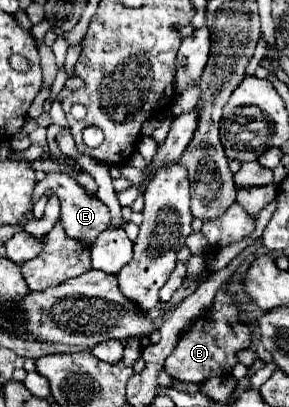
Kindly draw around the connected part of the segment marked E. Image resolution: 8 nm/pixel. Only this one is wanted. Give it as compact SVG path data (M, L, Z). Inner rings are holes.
M49 172L49 174L45 174L45 178L39 184L45 186L47 190L51 188L51 192L59 198L59 202L61 202L61 224L65 226L69 236L83 240L87 246L91 246L101 232L117 226L117 224L113 224L109 208L97 196L89 196L73 176L65 174L65 172Z

